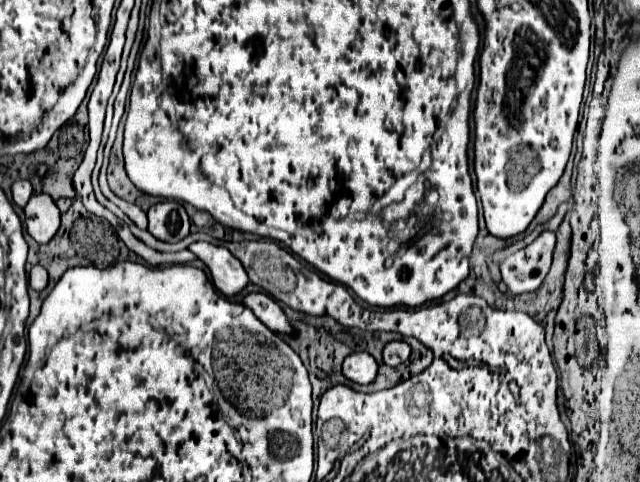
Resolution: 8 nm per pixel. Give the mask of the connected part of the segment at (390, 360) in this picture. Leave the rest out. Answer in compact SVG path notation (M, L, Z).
M390 341L384 349L382 349L382 361L390 367L396 367L400 363L404 363L410 355L410 345L406 341Z

